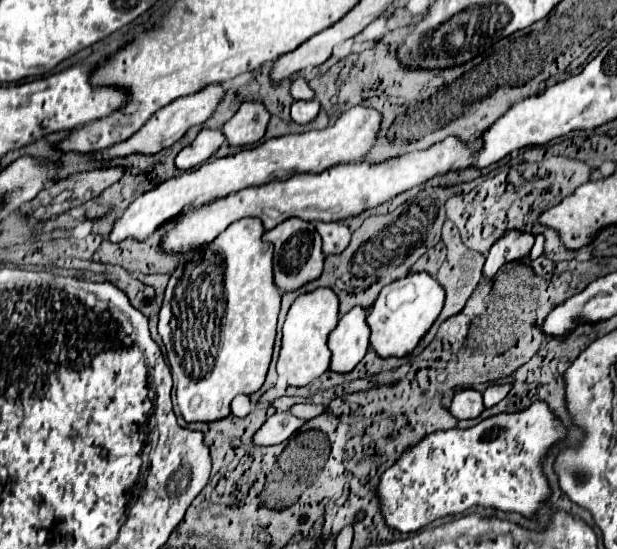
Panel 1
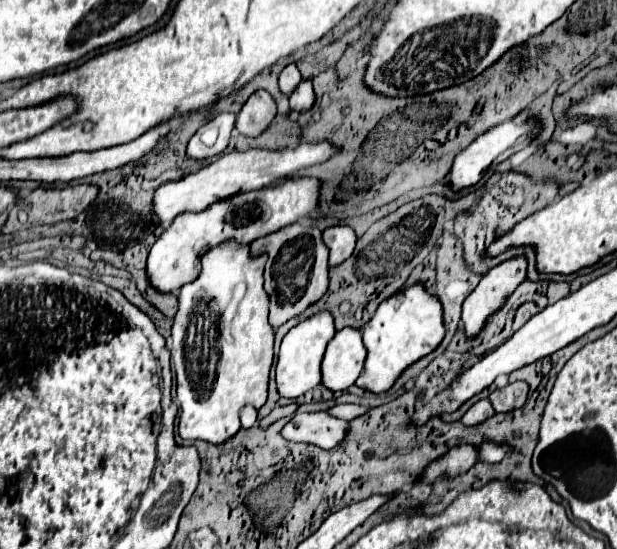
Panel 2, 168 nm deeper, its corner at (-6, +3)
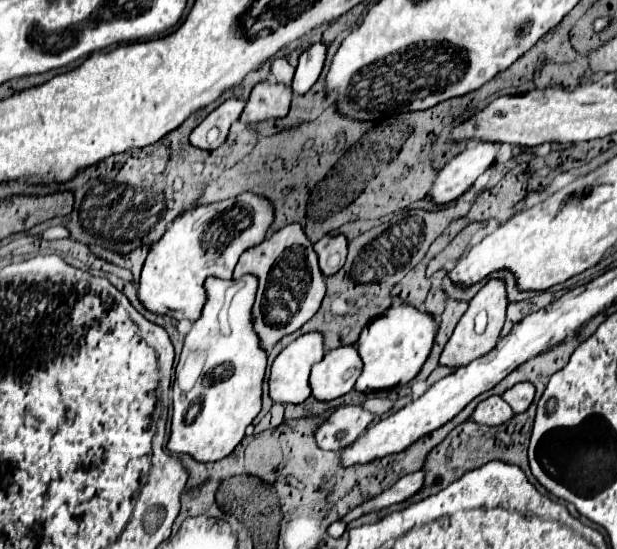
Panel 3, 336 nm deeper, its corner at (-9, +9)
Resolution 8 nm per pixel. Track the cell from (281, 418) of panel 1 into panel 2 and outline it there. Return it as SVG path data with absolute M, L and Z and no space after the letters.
M326 411L320 413L296 413L280 431L288 441L304 441L322 449L332 449L344 439L348 421L336 419Z

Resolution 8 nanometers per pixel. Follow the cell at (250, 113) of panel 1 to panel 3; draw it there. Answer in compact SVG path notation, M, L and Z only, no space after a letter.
M271 81L257 83L241 113L241 123L253 125L265 119L285 117L289 113L291 97L293 91L285 83L271 83Z

